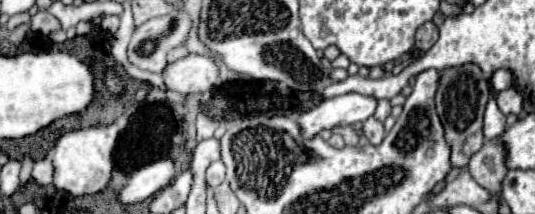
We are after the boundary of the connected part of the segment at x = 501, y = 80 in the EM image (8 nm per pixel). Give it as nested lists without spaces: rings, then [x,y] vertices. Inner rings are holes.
[[[499,69],[493,73],[492,79],[490,79],[490,85],[492,85],[492,89],[496,93],[498,91],[504,91],[504,89],[508,89],[508,87],[514,85],[514,75],[506,69]]]

